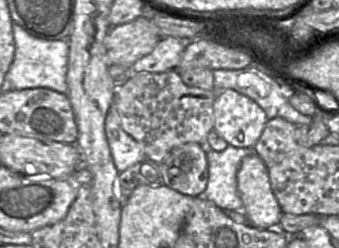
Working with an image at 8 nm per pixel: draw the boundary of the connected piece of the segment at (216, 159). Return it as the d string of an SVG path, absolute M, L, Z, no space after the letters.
M227 146L223 151L206 147L208 183L203 197L216 204L226 216L240 224L249 224L237 190L237 172L242 159L254 152L250 148Z

